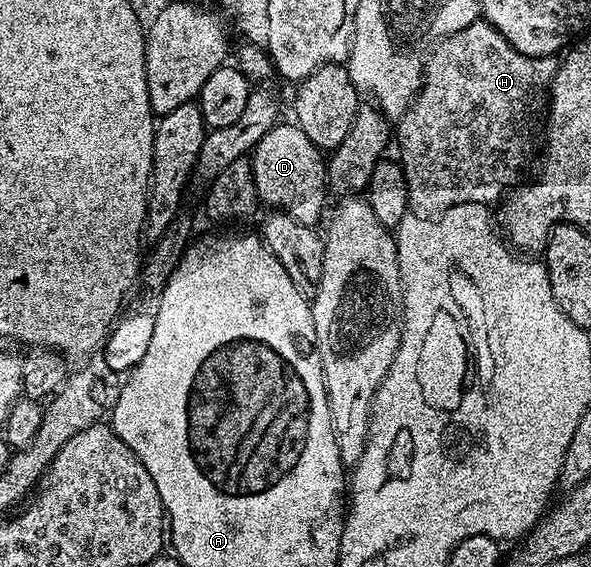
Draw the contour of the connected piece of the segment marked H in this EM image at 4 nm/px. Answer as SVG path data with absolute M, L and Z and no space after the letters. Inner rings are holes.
M478 18L471 26L451 34L446 40L442 40L430 51L425 62L425 77L421 80L421 89L417 91L417 97L413 105L402 114L399 125L396 127L395 136L401 139L401 156L399 163L405 171L407 178L407 190L409 191L410 209L421 214L440 214L449 208L463 206L467 202L493 206L498 203L518 183L517 175L525 168L529 155L533 152L533 131L537 128L537 116L544 117L549 103L549 89L553 87L553 79L557 73L559 63L557 56L524 56L519 54L499 34L499 30L485 23L484 19Z

